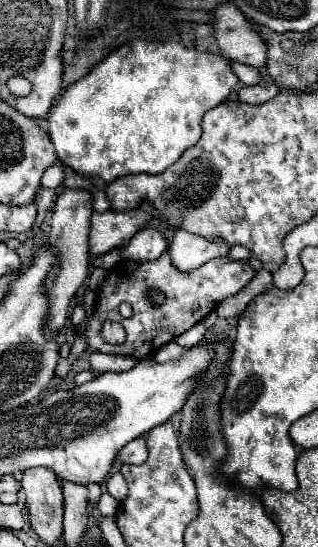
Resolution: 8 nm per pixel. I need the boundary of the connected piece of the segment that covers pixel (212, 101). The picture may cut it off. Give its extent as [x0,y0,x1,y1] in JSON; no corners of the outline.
[48,33,238,183]

